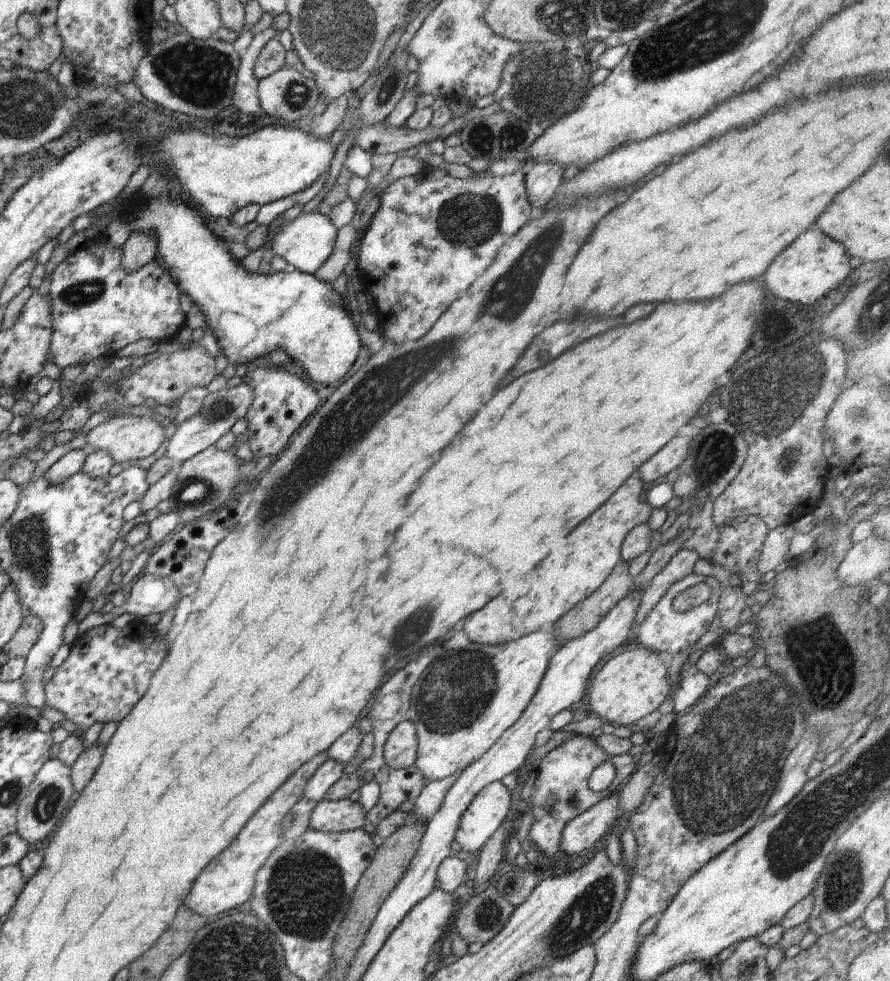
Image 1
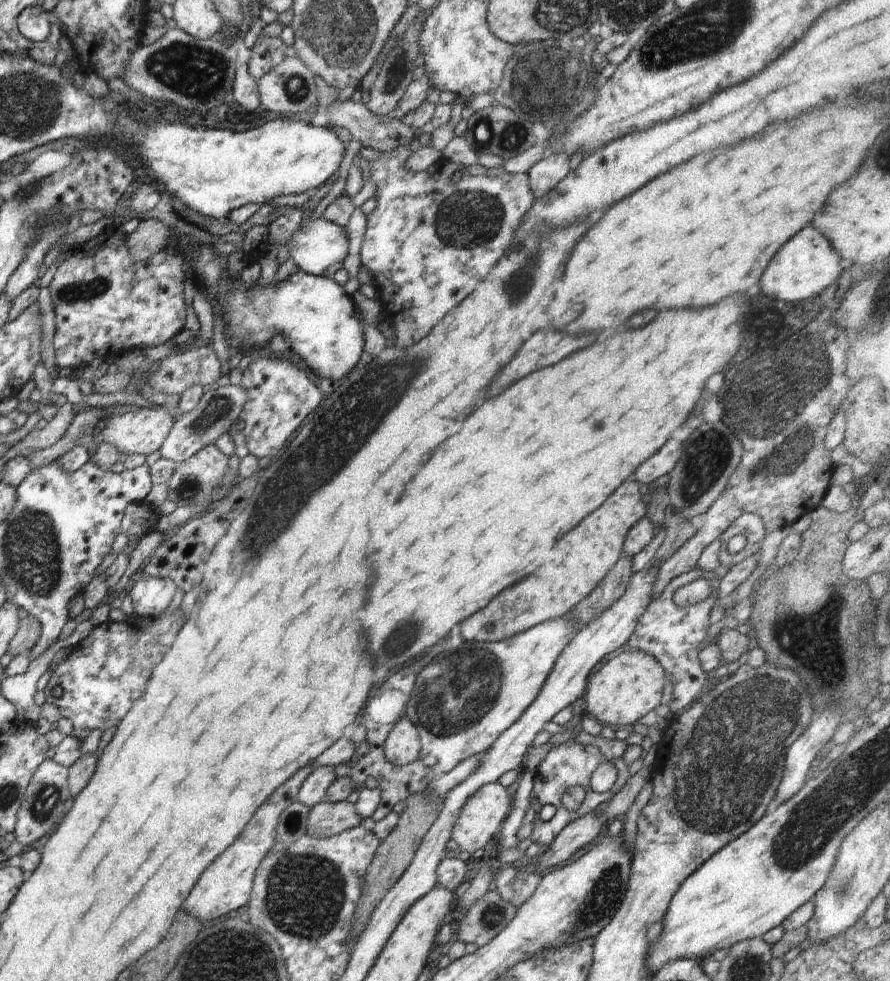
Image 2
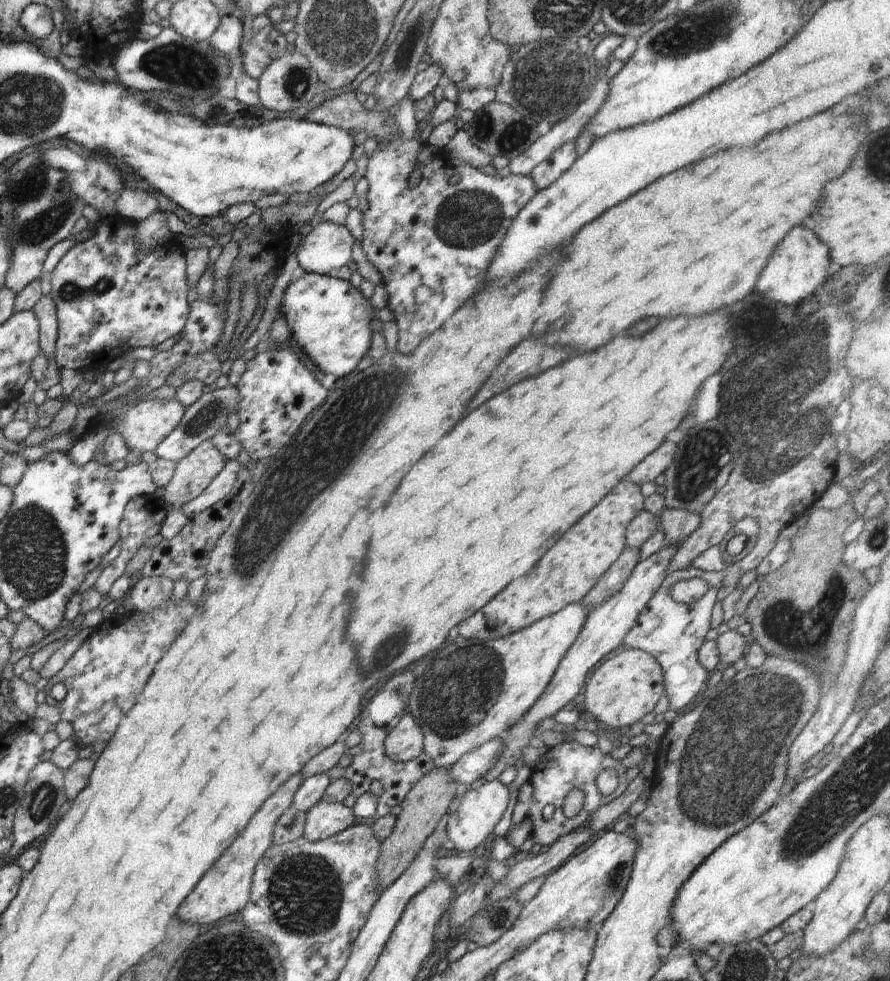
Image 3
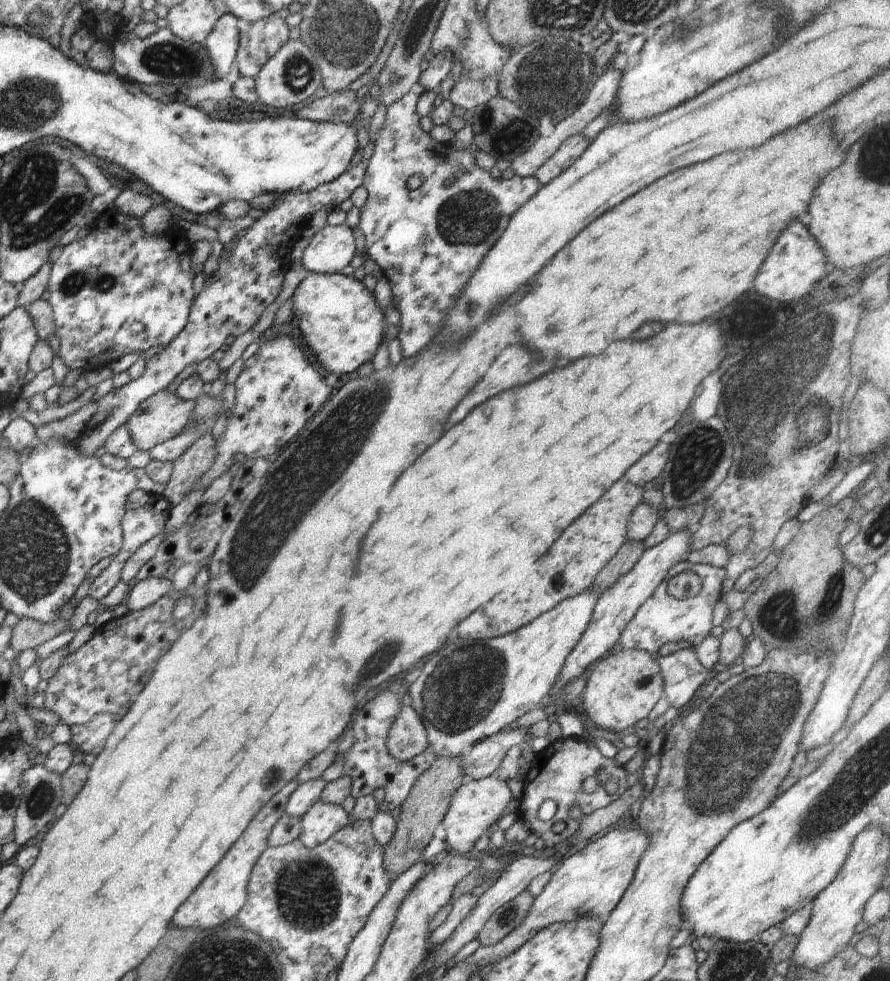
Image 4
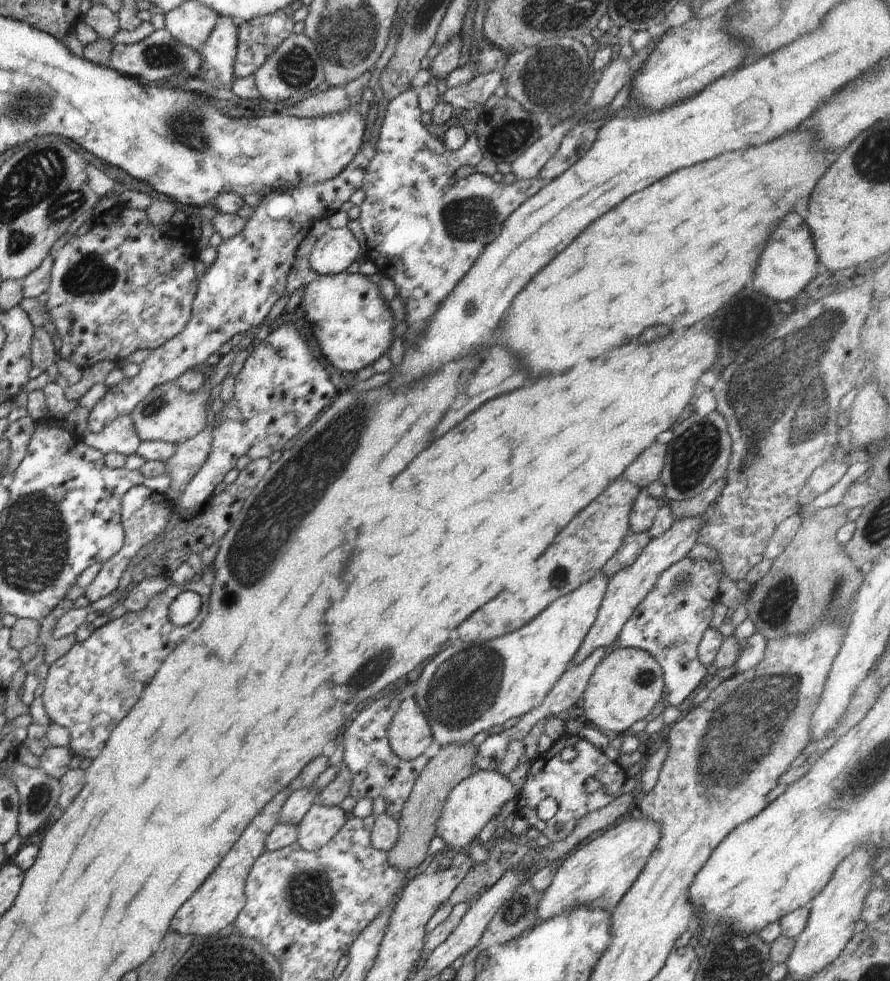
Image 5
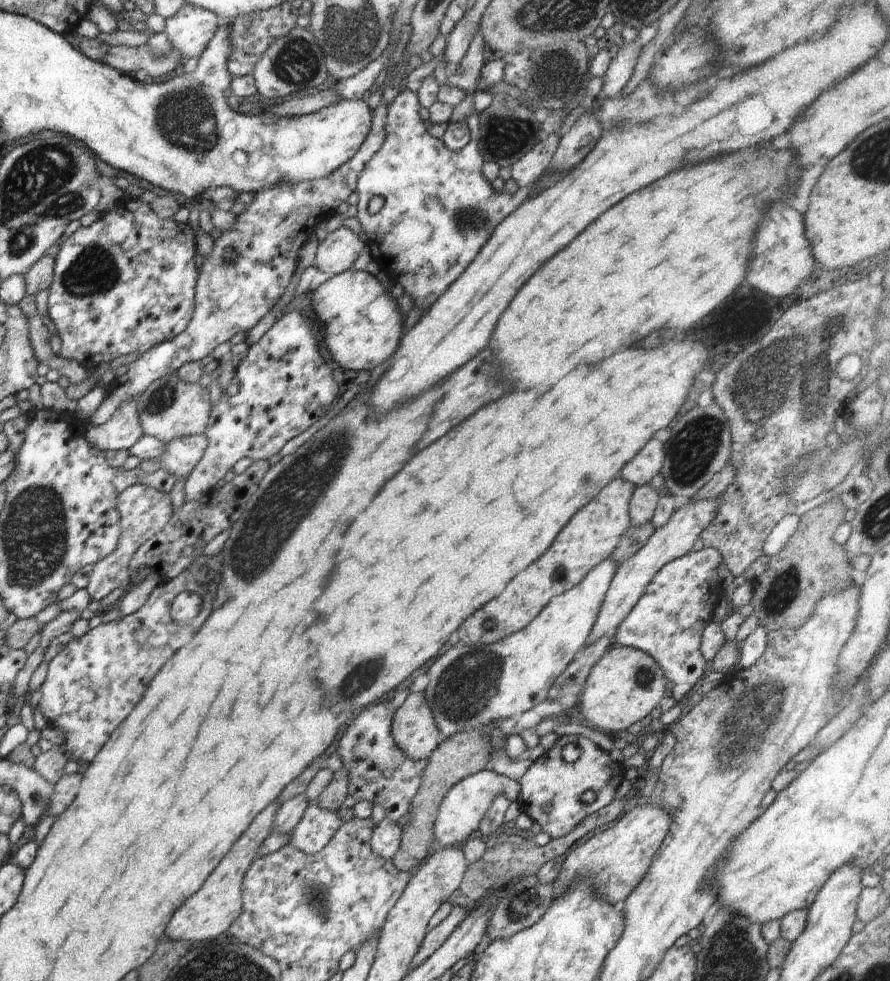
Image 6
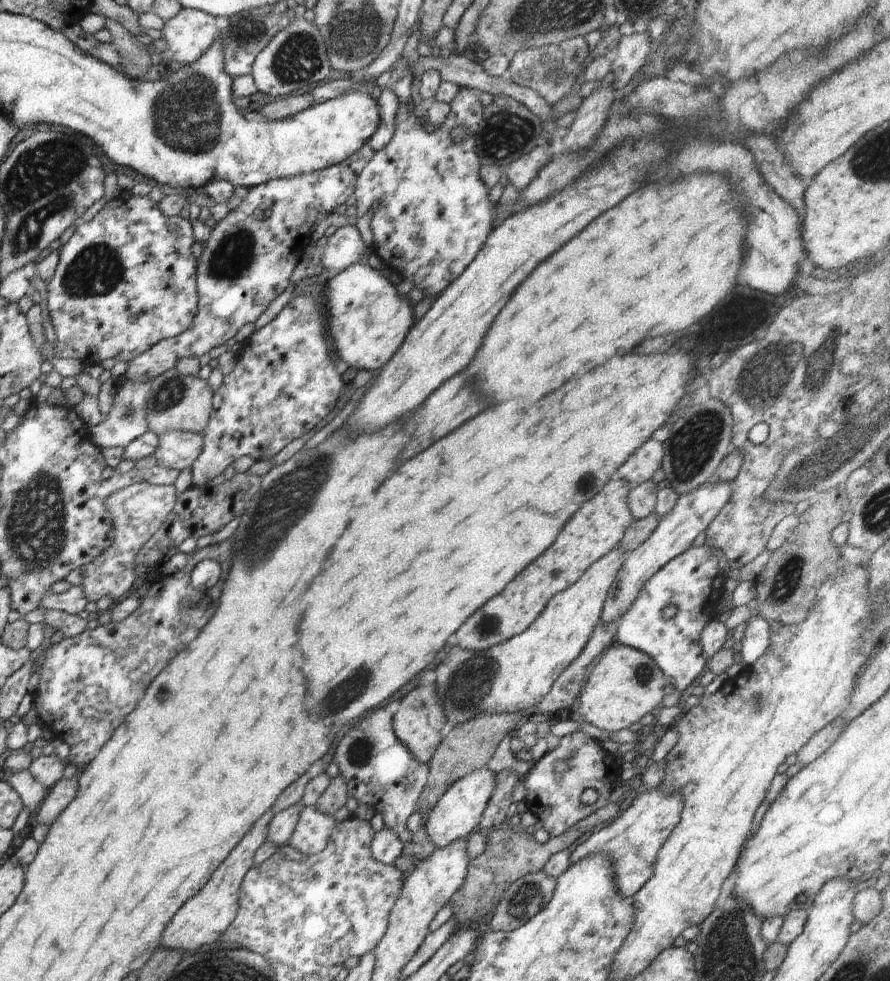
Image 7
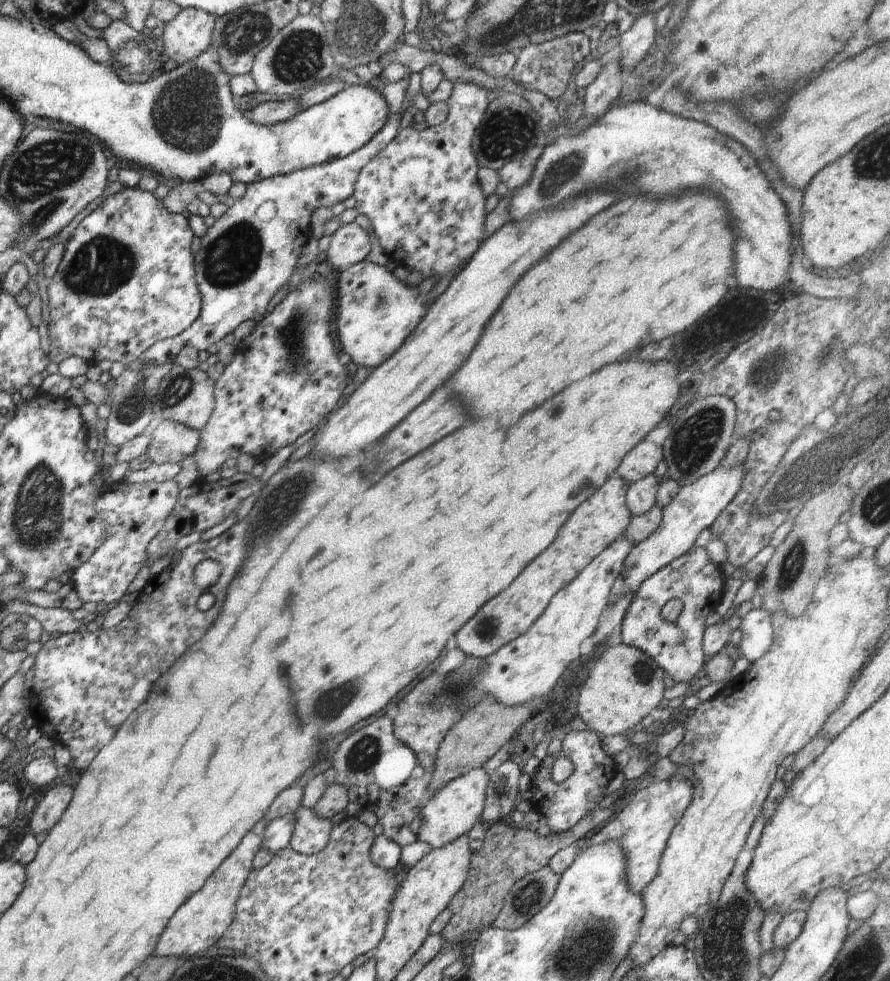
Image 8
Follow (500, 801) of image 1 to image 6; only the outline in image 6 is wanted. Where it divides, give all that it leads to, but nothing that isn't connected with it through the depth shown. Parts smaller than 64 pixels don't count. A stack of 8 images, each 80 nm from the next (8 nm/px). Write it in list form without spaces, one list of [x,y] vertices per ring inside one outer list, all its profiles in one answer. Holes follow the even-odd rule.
[[[484,768],[477,773],[464,777],[457,782],[440,803],[438,814],[433,826],[435,839],[440,842],[441,848],[462,846],[467,838],[479,830],[481,820],[486,816],[498,795],[504,795],[509,801],[518,800],[521,786],[518,781]]]

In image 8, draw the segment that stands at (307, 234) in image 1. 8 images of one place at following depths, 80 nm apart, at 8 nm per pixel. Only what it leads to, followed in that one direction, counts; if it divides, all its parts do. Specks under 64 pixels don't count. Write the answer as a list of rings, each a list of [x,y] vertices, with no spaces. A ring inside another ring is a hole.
[[[360,224],[341,225],[333,235],[333,240],[327,251],[325,268],[333,268],[339,272],[364,261],[371,251],[370,232]]]

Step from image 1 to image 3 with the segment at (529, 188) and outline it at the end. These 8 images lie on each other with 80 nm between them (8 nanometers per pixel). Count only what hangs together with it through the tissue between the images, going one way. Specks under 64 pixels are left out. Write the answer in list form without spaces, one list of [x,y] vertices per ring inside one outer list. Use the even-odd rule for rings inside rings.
[[[576,142],[563,144],[548,159],[537,164],[529,174],[534,181],[537,192],[551,185],[563,172],[566,172],[576,158]]]

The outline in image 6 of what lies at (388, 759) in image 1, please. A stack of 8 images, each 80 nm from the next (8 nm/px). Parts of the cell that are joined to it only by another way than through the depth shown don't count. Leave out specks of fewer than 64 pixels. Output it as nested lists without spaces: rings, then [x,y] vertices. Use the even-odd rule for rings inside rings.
[[[410,693],[405,702],[394,710],[391,735],[395,745],[412,760],[426,759],[442,740],[442,734],[435,725],[432,711],[426,702],[424,693]]]

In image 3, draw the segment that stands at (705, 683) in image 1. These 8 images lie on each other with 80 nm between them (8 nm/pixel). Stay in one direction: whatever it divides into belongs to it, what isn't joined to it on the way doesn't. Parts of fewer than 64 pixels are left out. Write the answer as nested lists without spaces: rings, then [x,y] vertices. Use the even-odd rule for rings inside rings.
[[[688,567],[668,574],[656,594],[646,604],[646,608],[638,615],[636,624],[624,637],[623,644],[628,649],[640,649],[651,654],[662,667],[665,678],[665,693],[668,694],[669,711],[686,708],[704,682],[708,680],[708,671],[698,660],[698,649],[705,643],[706,634],[710,630],[710,617],[712,608],[720,599],[723,586],[723,573],[721,571],[703,571],[696,567]],[[701,578],[708,583],[708,592],[690,604],[676,602],[671,595],[671,588],[680,581]]]

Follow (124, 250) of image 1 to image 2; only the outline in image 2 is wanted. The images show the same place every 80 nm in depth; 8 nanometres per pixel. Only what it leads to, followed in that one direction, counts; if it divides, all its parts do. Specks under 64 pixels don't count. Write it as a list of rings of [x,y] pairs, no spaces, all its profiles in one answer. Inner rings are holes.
[[[158,219],[139,222],[138,227],[126,238],[130,258],[134,262],[144,262],[152,255],[164,250],[169,230]]]

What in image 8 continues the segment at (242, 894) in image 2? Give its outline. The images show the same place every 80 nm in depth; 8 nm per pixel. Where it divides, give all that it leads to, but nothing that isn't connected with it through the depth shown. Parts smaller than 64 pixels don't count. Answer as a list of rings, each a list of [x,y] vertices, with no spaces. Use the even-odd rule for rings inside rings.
[[[262,818],[254,828],[244,836],[238,847],[218,866],[218,869],[206,880],[206,883],[196,894],[192,894],[176,910],[172,919],[166,924],[164,932],[154,948],[154,956],[158,958],[178,958],[178,956],[194,956],[200,952],[206,952],[210,946],[214,946],[222,939],[224,932],[234,920],[236,902],[240,896],[242,886],[246,884],[252,870],[253,860],[262,846],[264,830],[269,824],[266,818]]]

